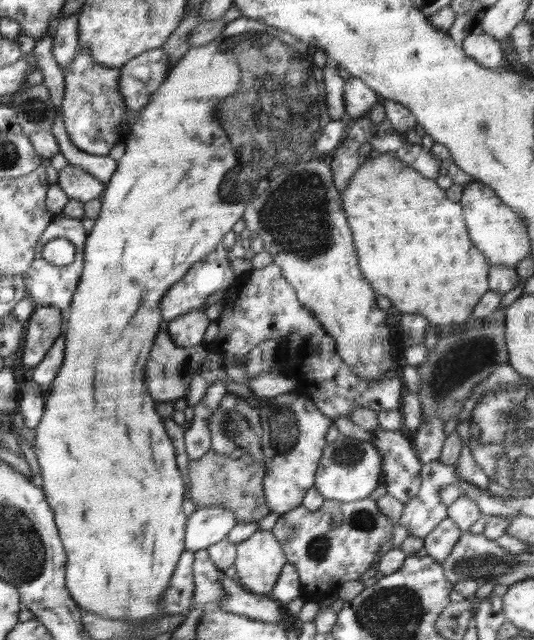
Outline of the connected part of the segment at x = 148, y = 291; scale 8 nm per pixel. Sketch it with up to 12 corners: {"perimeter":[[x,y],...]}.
{"perimeter":[[244,16],[139,112],[33,450],[82,611],[186,550],[160,301],[331,118]]}

